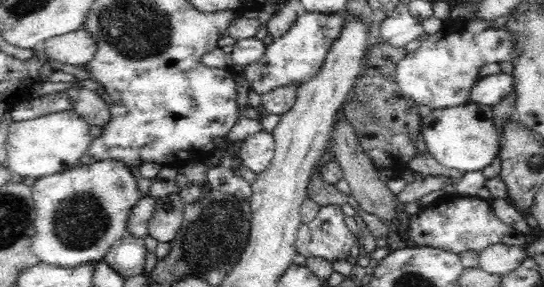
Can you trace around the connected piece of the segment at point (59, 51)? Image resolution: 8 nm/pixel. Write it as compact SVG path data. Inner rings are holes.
M87 28L46 39L43 43L45 53L61 63L86 66L97 51L97 40Z

